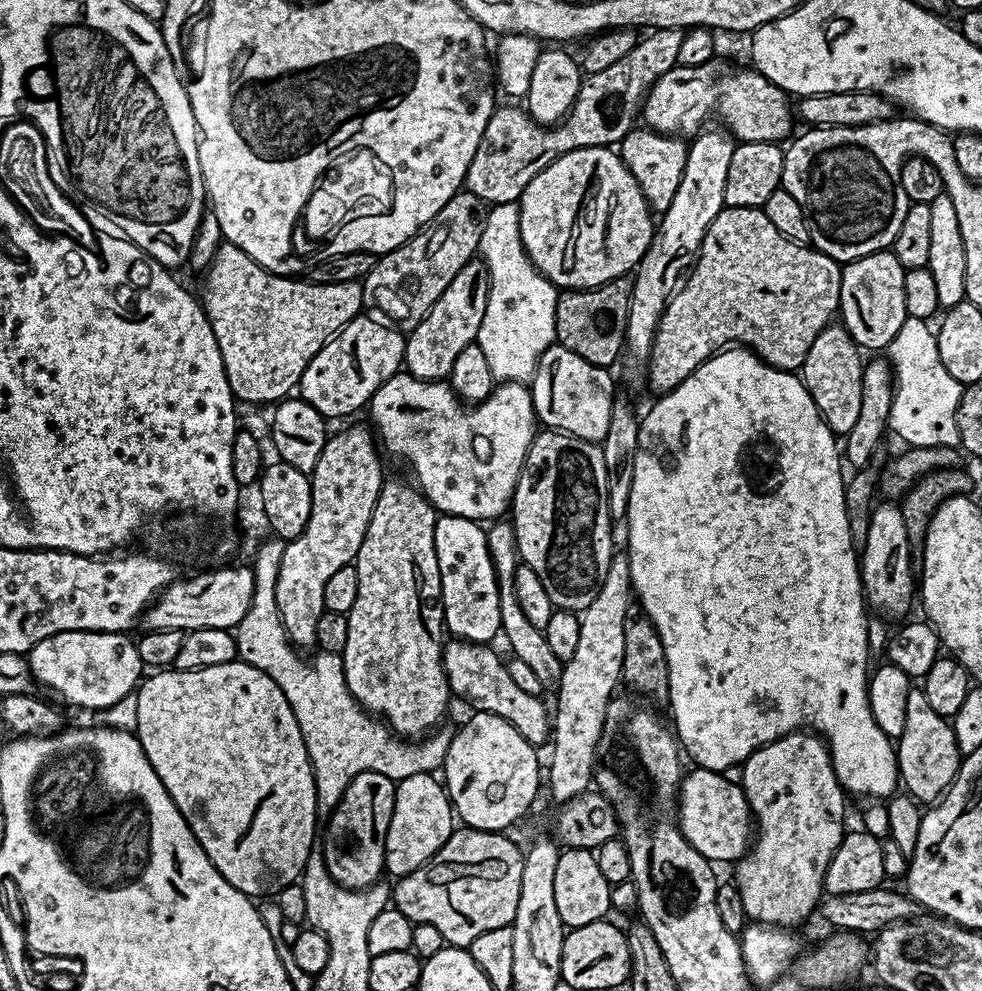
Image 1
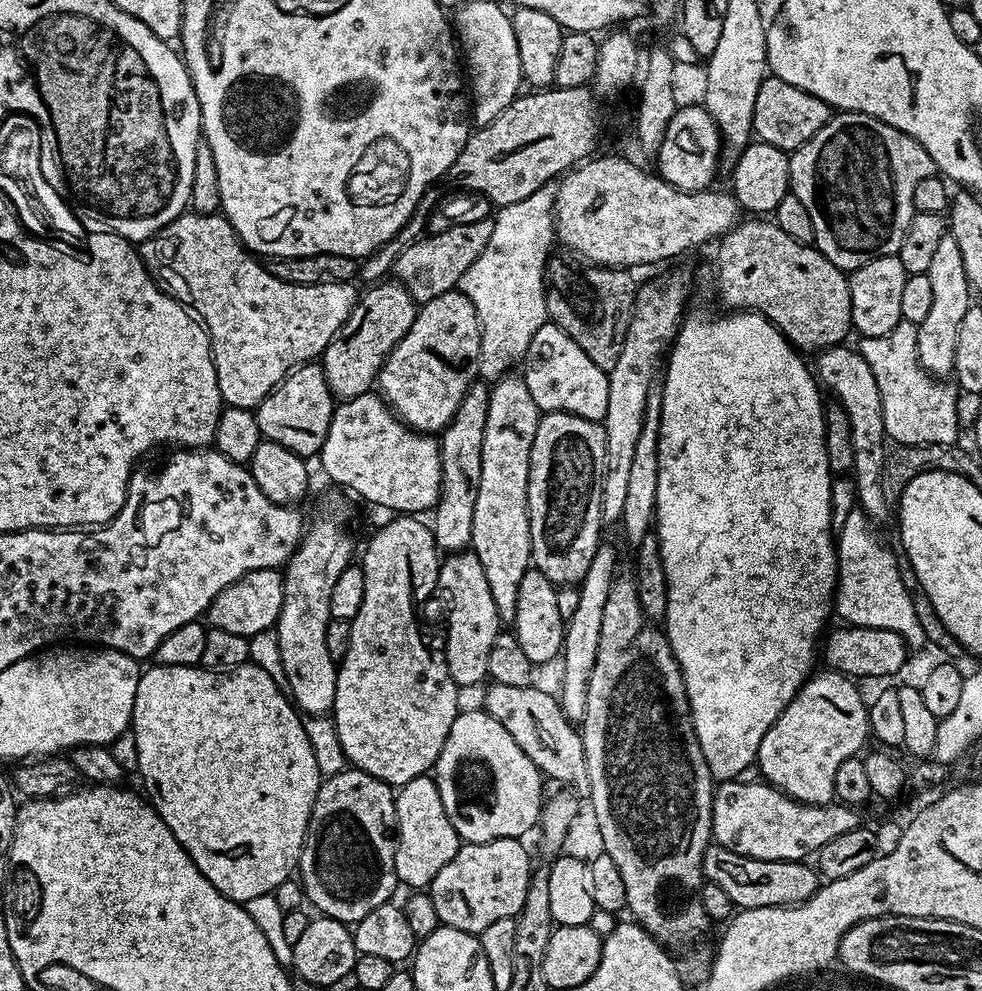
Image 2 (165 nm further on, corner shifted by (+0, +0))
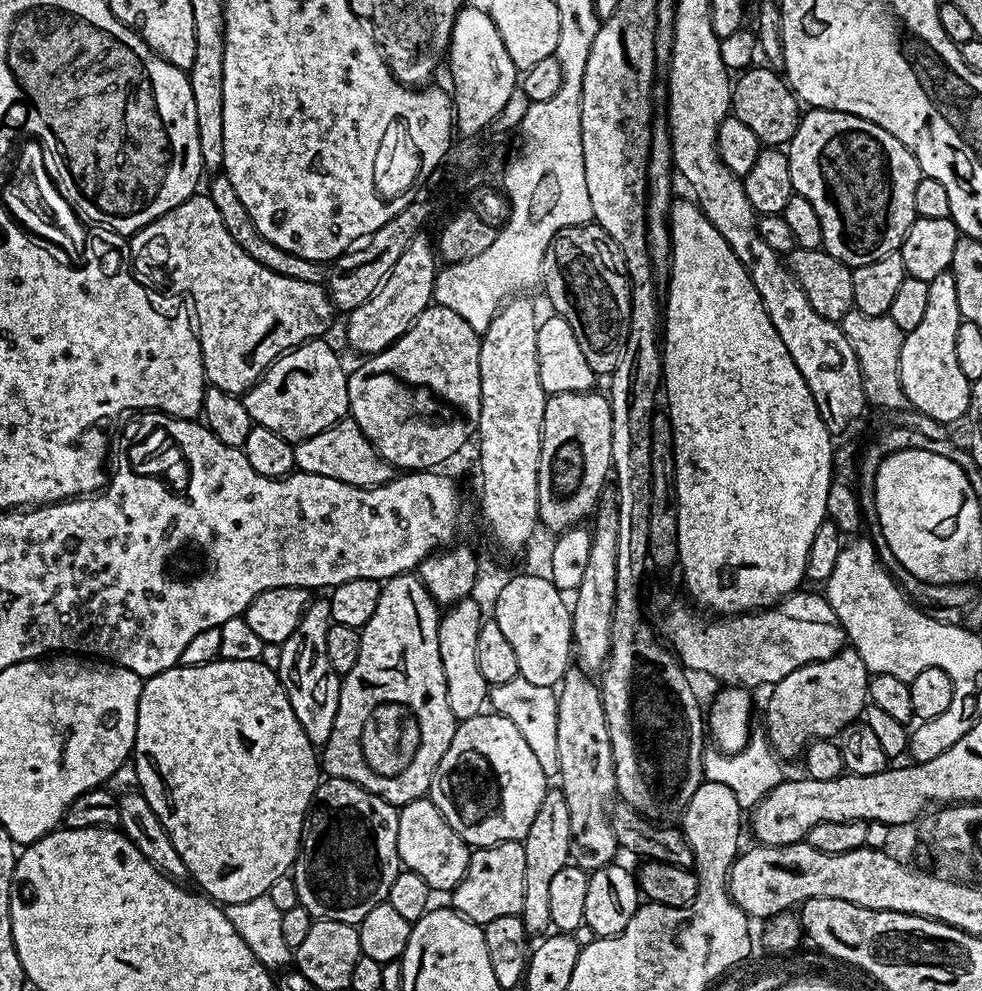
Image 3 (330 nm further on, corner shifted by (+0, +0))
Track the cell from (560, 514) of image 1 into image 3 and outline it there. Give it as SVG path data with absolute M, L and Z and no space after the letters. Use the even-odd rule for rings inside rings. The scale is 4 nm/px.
M603 391L567 392L547 397L538 466L538 514L539 523L549 533L559 534L566 528L575 528L593 515L612 471L611 421L610 402Z

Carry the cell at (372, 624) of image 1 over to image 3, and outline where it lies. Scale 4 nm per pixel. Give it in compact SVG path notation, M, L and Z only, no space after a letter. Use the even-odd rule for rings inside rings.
M419 575L391 576L381 583L378 606L370 614L370 622L359 629L358 662L354 662L354 670L343 673L340 682L334 730L330 730L330 738L322 746L322 768L328 776L346 778L397 806L429 795L436 768L458 723L446 699L446 674L442 674L442 658L438 654L441 615Z

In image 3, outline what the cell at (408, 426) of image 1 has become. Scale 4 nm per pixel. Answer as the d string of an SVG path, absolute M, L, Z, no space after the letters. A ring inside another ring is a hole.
M350 418L339 420L334 426L322 430L322 434L314 434L314 438L306 438L295 445L296 468L310 474L322 474L322 478L338 478L338 482L346 482L359 488L377 488L393 479L394 469L374 450L374 446L362 434L362 430Z

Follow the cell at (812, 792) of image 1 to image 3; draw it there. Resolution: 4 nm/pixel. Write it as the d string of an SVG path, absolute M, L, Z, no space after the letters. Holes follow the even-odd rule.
M845 650L834 658L814 662L786 674L782 682L771 685L763 727L767 743L784 762L792 762L817 738L836 738L845 728L857 723L869 707L866 662L858 654Z

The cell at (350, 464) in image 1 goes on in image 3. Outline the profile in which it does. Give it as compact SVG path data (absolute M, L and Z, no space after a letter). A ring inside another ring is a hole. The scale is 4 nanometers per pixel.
M313 599L302 614L294 634L280 645L280 681L286 690L286 698L290 698L290 706L294 706L294 718L302 722L306 738L310 738L314 746L323 746L328 741L330 730L334 730L334 714L338 714L341 677L330 666L330 658L326 658L326 630L332 624L327 599Z

